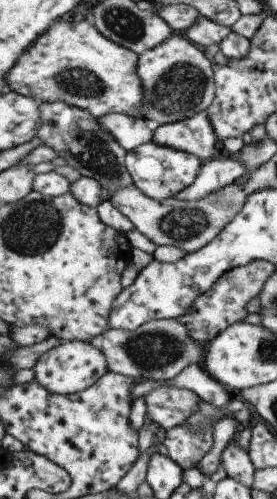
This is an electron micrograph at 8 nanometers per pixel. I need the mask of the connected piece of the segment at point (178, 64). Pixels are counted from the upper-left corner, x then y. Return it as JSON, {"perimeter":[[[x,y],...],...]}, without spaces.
{"perimeter":[[[175,33],[162,45],[140,55],[138,73],[144,86],[143,114],[153,126],[182,121],[207,111],[216,97],[212,58],[184,33]]]}

